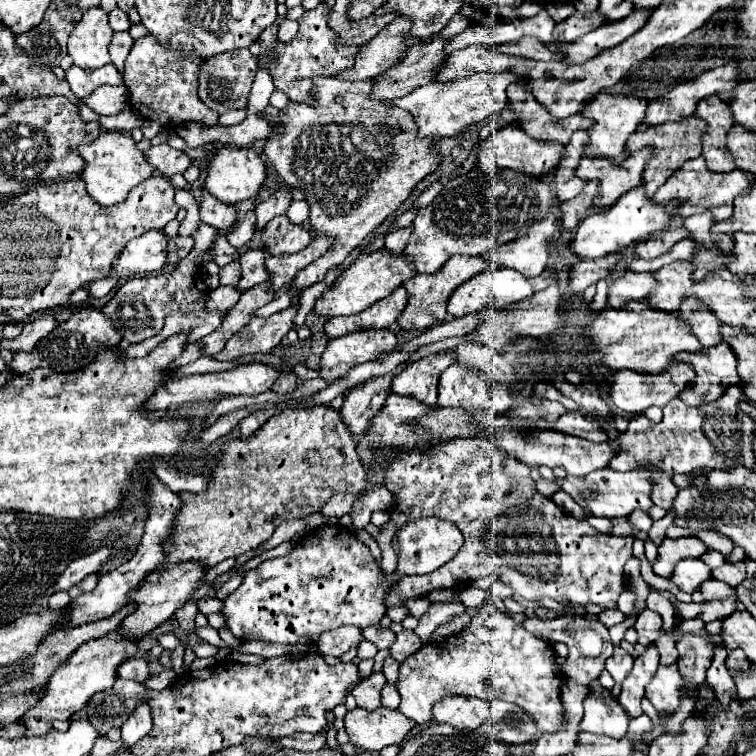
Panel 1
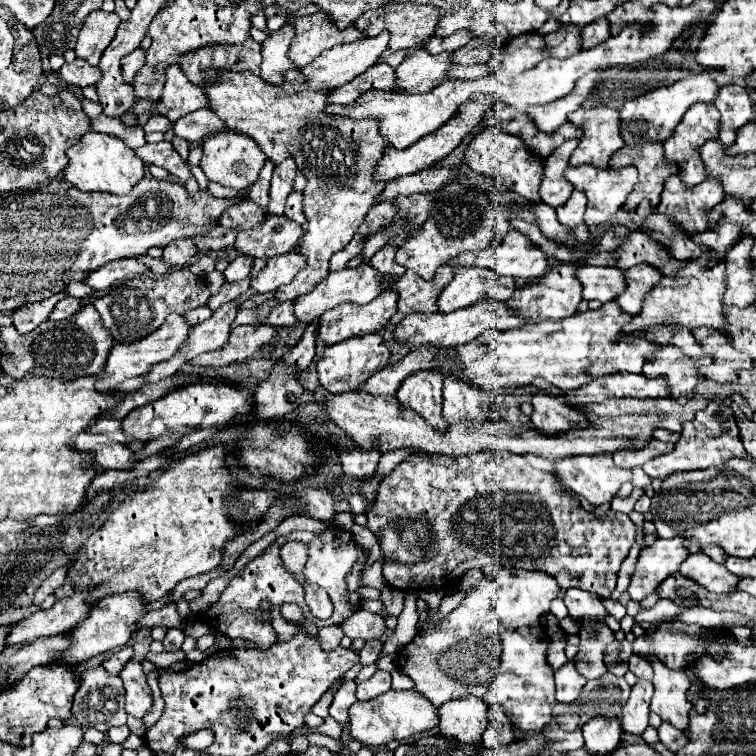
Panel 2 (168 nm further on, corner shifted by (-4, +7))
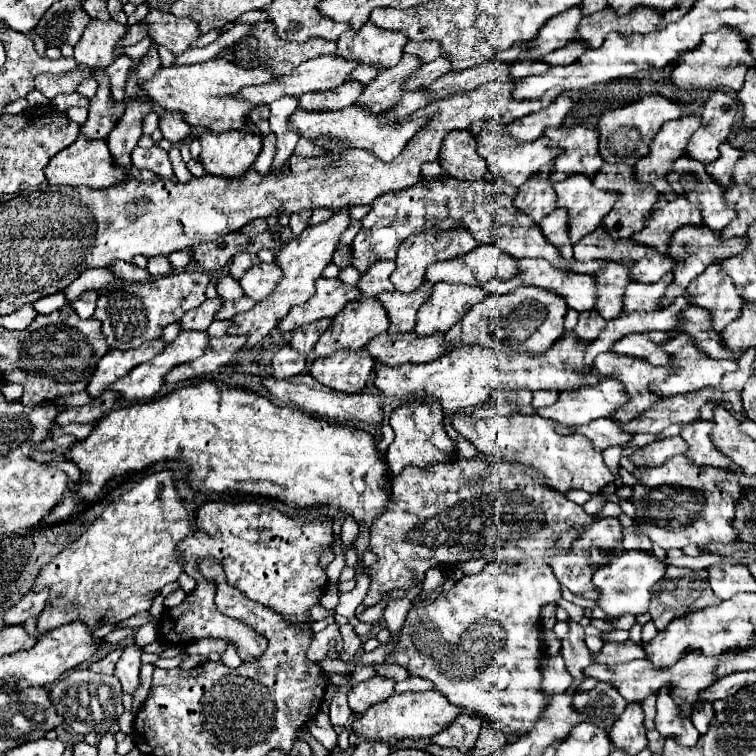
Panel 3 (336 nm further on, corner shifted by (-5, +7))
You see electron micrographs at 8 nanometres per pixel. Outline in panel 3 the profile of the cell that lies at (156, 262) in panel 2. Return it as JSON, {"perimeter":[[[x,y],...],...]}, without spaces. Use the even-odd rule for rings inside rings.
{"perimeter":[[[116,260],[112,266],[114,276],[118,276],[118,280],[126,280],[126,282],[142,282],[142,280],[150,280],[150,274],[144,268],[136,268],[128,262]]]}

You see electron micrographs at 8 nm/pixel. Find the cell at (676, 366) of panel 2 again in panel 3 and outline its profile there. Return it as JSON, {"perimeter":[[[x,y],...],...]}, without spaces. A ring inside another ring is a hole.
{"perimeter":[[[604,352],[594,360],[594,372],[598,372],[598,376],[610,376],[616,378],[626,394],[628,394],[628,402],[618,408],[614,412],[614,416],[610,416],[614,422],[630,422],[632,418],[640,416],[640,412],[652,408],[660,396],[650,394],[646,384],[656,380],[656,378],[666,378],[672,370],[666,366],[652,366],[646,364],[644,360],[636,360],[632,356],[618,356],[614,352]],[[638,412],[638,414],[632,414]]]}

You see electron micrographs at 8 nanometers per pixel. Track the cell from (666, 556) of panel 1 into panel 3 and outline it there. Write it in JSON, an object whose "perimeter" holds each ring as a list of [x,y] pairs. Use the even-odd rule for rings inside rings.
{"perimeter":[[[638,550],[624,552],[622,556],[618,556],[610,564],[606,564],[594,572],[592,584],[600,592],[598,606],[610,616],[620,616],[620,614],[638,616],[638,614],[648,612],[648,604],[652,598],[650,590],[658,580],[664,578],[664,572],[666,572],[666,564],[660,558],[650,556],[646,552],[638,552]]]}

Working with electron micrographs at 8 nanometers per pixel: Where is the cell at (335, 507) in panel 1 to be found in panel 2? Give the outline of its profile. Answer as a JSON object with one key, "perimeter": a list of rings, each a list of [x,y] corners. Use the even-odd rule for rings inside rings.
{"perimeter":[[[217,566],[217,568],[213,568],[211,572],[205,572],[205,574],[199,574],[199,576],[187,578],[187,580],[181,580],[181,582],[175,586],[175,590],[173,590],[169,602],[177,602],[187,590],[203,590],[211,580],[215,580],[215,578],[221,576],[223,572],[225,572],[225,566]]]}

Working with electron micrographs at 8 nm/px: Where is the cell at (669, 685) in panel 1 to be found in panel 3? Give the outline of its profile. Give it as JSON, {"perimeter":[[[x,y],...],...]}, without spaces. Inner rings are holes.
{"perimeter":[[[664,686],[658,694],[656,702],[656,730],[664,738],[674,738],[682,746],[694,746],[700,738],[700,732],[694,728],[690,718],[680,718],[676,712],[676,704],[670,696],[670,688]]]}

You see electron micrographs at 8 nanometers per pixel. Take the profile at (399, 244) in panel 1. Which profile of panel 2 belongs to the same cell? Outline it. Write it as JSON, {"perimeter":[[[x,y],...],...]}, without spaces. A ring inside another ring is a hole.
{"perimeter":[[[385,244],[381,250],[377,250],[371,258],[371,264],[375,270],[383,272],[383,274],[391,274],[391,276],[403,276],[405,268],[401,264],[395,262],[395,252],[397,248],[393,248],[391,244]]]}

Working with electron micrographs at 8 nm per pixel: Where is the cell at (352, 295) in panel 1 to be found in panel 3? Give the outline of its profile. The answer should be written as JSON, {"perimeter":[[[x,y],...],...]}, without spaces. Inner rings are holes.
{"perimeter":[[[318,278],[314,296],[302,304],[290,308],[290,312],[278,322],[280,332],[294,332],[296,328],[316,322],[322,318],[334,318],[350,300],[358,300],[360,292],[356,286],[348,286],[336,278]]]}

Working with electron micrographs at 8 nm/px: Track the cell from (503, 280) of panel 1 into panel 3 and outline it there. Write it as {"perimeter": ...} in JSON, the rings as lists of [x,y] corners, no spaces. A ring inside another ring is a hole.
{"perimeter":[[[450,282],[434,284],[428,300],[418,310],[414,332],[418,336],[430,336],[450,330],[458,320],[462,320],[468,308],[472,308],[486,296],[488,294],[480,286]]]}

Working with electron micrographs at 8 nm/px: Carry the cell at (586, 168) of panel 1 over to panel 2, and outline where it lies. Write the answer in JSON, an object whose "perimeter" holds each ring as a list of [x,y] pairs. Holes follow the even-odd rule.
{"perimeter":[[[581,164],[581,166],[569,166],[565,170],[565,178],[575,186],[587,192],[587,212],[585,212],[585,224],[595,226],[601,222],[609,222],[619,208],[625,204],[627,194],[633,190],[637,184],[637,168],[621,168],[621,172],[613,168],[597,168],[591,164]]]}

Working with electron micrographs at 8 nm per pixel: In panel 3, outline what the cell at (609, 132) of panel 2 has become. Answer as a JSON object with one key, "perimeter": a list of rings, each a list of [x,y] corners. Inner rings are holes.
{"perimeter":[[[556,128],[546,130],[544,136],[550,140],[550,146],[562,150],[556,164],[568,174],[584,174],[592,178],[604,162],[598,154],[598,134],[594,128]]]}

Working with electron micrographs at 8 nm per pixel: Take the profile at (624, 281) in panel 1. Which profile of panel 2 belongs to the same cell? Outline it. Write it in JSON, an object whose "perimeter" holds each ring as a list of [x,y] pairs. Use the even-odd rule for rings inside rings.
{"perimeter":[[[585,266],[579,270],[577,278],[583,284],[585,300],[607,302],[617,298],[625,290],[625,272],[617,266]]]}

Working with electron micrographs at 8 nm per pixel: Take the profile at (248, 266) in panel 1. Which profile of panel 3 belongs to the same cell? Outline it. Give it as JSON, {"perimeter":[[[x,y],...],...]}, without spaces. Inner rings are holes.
{"perimeter":[[[222,298],[206,300],[200,308],[186,312],[186,316],[182,316],[182,320],[180,320],[180,328],[182,330],[206,330],[210,326],[210,322],[214,320],[214,314],[222,306],[222,302],[224,302]]]}

